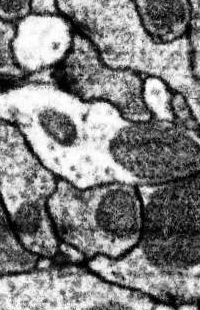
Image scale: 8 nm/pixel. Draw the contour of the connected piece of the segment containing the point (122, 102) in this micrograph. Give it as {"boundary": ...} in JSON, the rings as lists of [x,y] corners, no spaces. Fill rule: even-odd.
{"boundary":[[[73,31],[71,51],[67,53],[67,57],[61,63],[59,71],[61,71],[61,75],[59,75],[61,85],[65,89],[69,89],[69,91],[75,91],[81,99],[87,99],[87,101],[91,101],[91,99],[111,101],[123,113],[125,119],[135,121],[135,123],[145,123],[145,121],[151,119],[151,113],[147,111],[147,107],[143,107],[143,99],[141,99],[143,81],[139,79],[139,75],[133,73],[133,71],[113,71],[113,69],[105,67],[99,61],[97,51],[91,45],[91,41],[87,37],[83,37],[81,33]]]}

